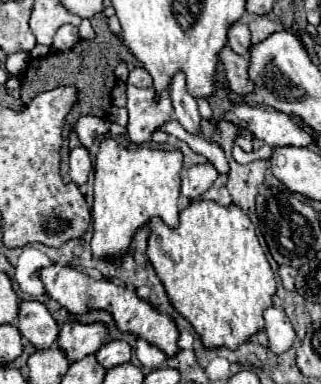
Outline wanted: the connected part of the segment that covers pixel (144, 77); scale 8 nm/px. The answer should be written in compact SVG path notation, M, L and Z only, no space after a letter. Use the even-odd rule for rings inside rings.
M134 68L128 76L128 84L134 84L138 88L150 88L152 86L152 76L144 68Z

